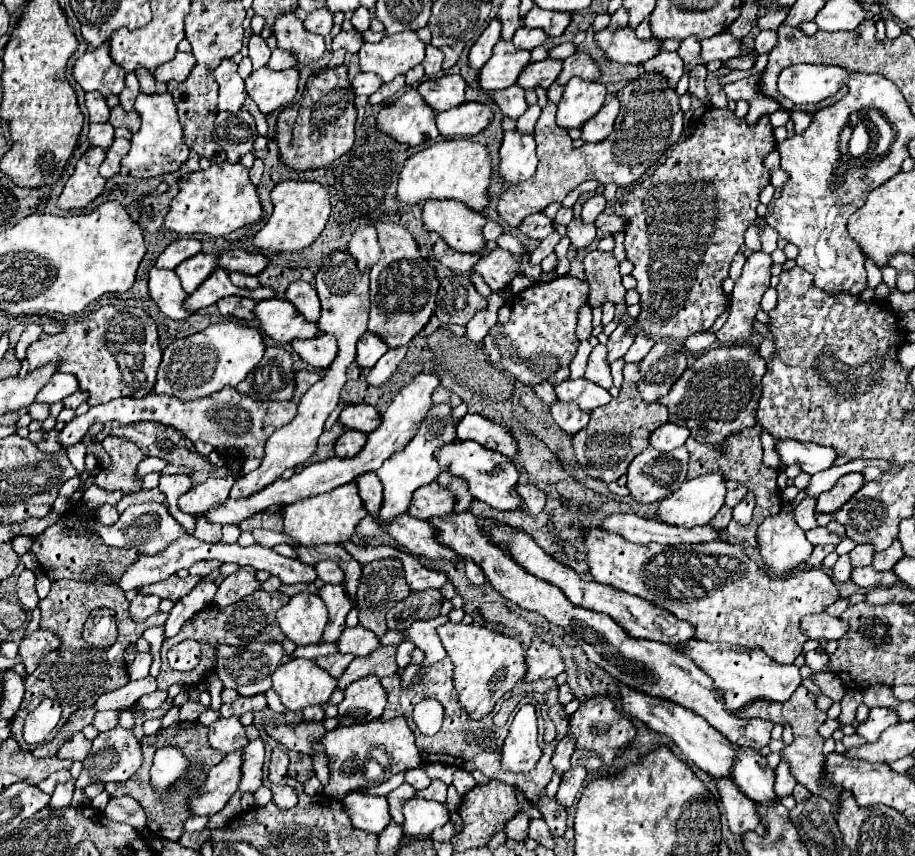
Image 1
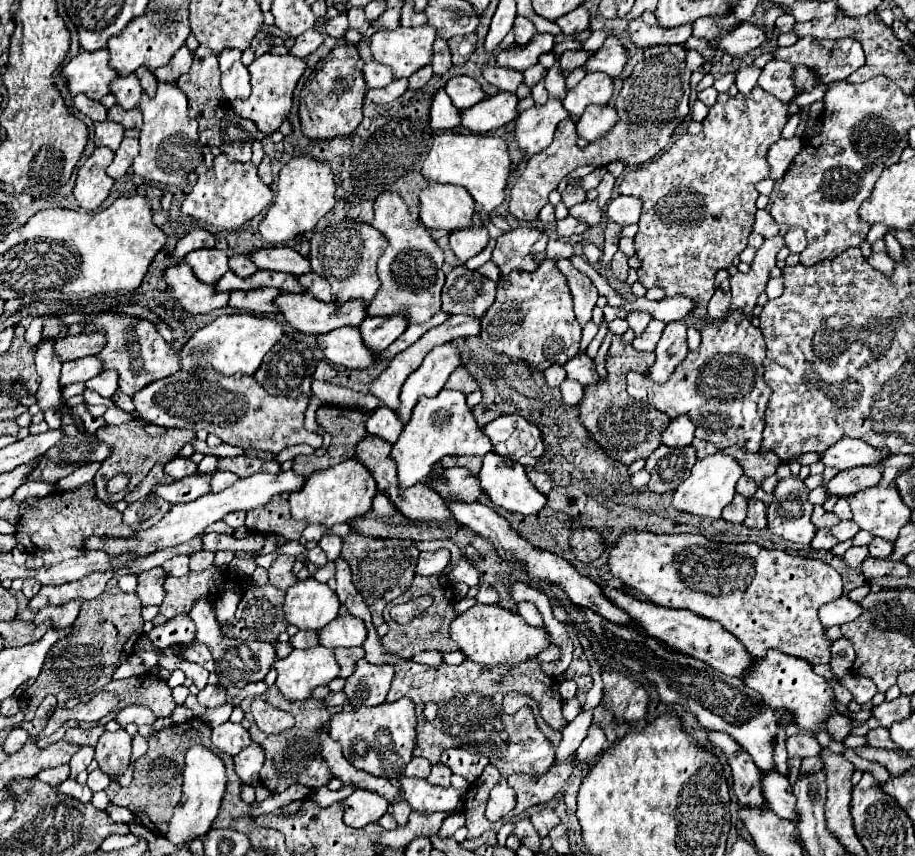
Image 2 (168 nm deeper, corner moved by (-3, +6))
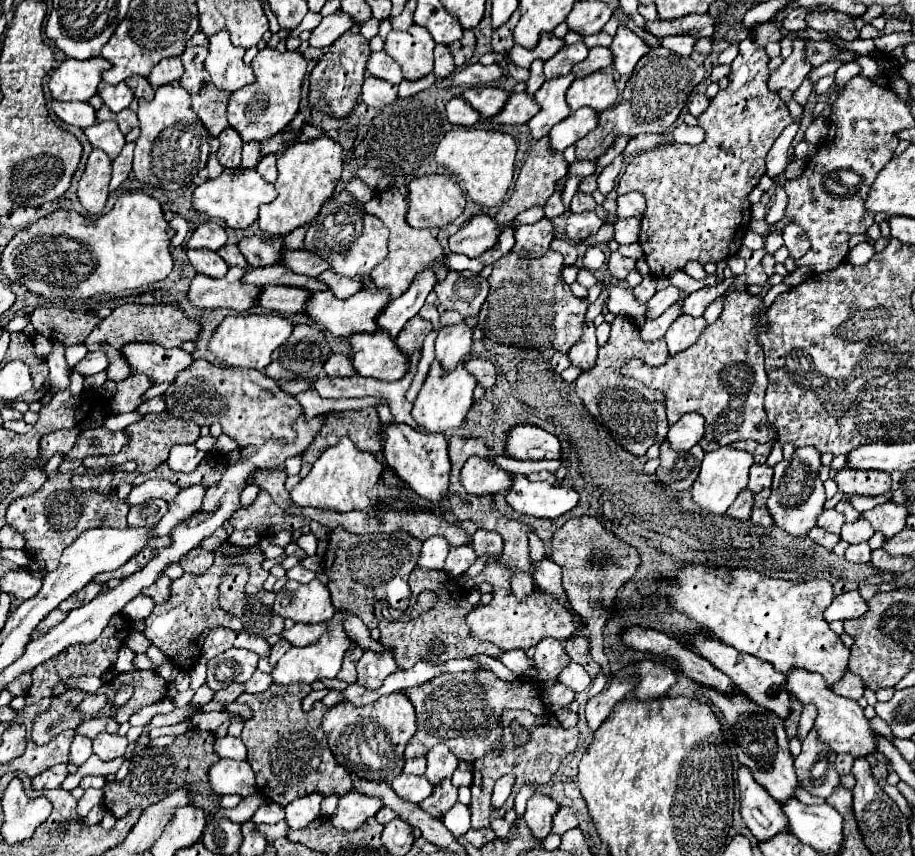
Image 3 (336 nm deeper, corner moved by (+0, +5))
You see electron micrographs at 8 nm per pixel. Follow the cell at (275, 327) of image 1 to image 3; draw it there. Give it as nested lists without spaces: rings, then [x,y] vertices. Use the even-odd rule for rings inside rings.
[[[376,286],[362,288],[360,292],[356,292],[354,296],[346,298],[346,300],[338,300],[326,290],[326,292],[312,292],[308,296],[308,304],[304,306],[304,314],[314,324],[324,326],[332,336],[348,338],[350,334],[356,334],[356,332],[376,332],[378,330],[376,316],[384,310],[386,304],[388,304],[388,290],[380,290]]]

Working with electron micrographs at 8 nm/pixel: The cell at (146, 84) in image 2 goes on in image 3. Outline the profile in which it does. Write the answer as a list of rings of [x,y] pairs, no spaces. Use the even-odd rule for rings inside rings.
[[[130,76],[130,78],[126,80],[126,84],[134,90],[134,96],[136,96],[136,98],[144,98],[144,100],[152,100],[152,98],[154,98],[154,88],[150,86],[148,78]]]

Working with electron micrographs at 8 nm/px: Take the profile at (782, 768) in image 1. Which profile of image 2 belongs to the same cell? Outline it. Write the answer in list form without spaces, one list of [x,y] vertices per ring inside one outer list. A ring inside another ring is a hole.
[[[801,729],[787,739],[787,751],[789,751],[789,757],[795,757],[795,755],[809,757],[809,755],[817,755],[821,751],[821,745],[811,731]]]

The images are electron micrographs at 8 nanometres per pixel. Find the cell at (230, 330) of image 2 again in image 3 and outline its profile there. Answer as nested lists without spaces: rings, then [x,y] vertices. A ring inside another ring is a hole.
[[[236,314],[226,316],[212,338],[208,340],[208,350],[214,354],[218,364],[228,368],[254,368],[264,370],[270,364],[270,354],[288,340],[292,324],[280,314]]]

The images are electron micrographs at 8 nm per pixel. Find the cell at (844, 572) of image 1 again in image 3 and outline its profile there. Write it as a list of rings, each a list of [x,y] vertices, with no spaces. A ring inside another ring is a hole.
[[[860,542],[860,544],[852,544],[848,550],[846,550],[846,560],[850,562],[856,562],[856,564],[866,564],[870,562],[870,546],[868,542]]]

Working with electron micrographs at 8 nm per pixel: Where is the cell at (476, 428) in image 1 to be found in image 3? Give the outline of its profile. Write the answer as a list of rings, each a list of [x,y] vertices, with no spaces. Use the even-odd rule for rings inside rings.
[[[518,424],[504,440],[506,456],[514,460],[552,460],[560,456],[560,442],[534,424]]]

